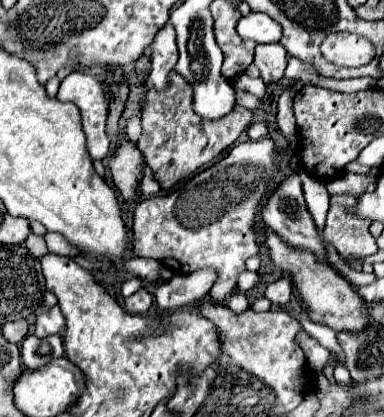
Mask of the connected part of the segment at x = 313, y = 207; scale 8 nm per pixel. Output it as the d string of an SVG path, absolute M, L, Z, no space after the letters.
M299 172L301 182L303 182L303 192L305 192L305 202L309 206L309 212L313 216L313 222L317 226L317 230L321 232L325 226L325 218L327 218L327 210L329 210L329 192L325 188L325 182L307 174L307 172Z

